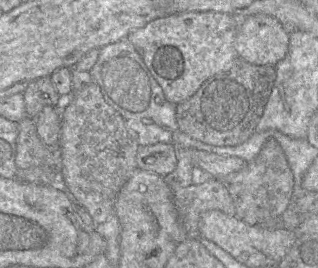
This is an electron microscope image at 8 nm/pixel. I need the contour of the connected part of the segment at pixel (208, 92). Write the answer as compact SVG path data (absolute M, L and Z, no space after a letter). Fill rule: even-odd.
M237 57L229 69L208 78L194 95L176 105L179 130L210 145L245 142L255 133L275 79L275 65L254 65Z

